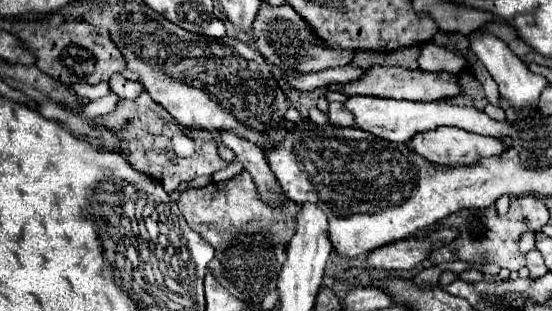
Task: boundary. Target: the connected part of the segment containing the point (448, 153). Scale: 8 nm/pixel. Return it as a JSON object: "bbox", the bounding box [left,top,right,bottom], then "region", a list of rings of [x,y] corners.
{"bbox":[409,126,503,166],"region":[[[441,126],[439,130],[415,134],[409,146],[411,150],[415,148],[419,156],[441,166],[473,164],[481,158],[497,156],[503,152],[503,144],[499,138],[479,136],[475,132],[467,132],[453,126],[449,128]]]}

